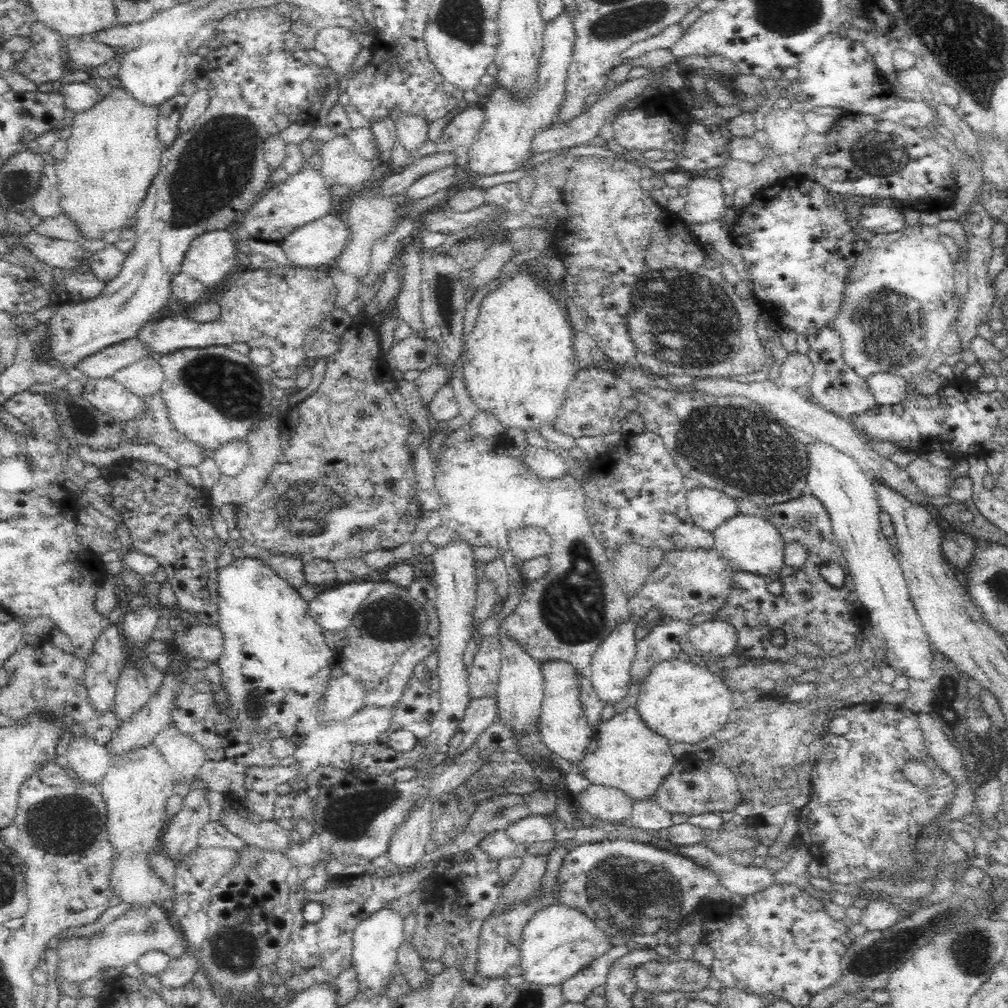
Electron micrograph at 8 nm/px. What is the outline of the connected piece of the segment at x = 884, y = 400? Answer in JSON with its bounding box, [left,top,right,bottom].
[867,372,909,405]

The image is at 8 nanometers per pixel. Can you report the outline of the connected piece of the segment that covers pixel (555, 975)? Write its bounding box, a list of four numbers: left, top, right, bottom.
[516,904,611,986]

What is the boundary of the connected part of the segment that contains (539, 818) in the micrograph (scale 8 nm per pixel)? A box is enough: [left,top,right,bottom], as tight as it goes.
[506,815,554,849]

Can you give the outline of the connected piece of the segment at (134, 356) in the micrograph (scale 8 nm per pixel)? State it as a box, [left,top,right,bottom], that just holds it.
[73,337,148,378]

